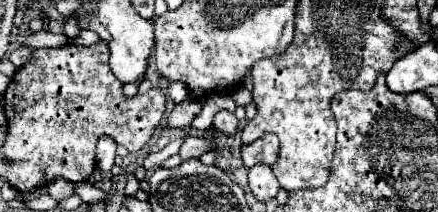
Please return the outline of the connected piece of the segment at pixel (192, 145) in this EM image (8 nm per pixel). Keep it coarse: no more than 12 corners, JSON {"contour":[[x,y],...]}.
{"contour":[[203,136],[185,138],[179,156],[199,158],[209,152],[213,140]]}

